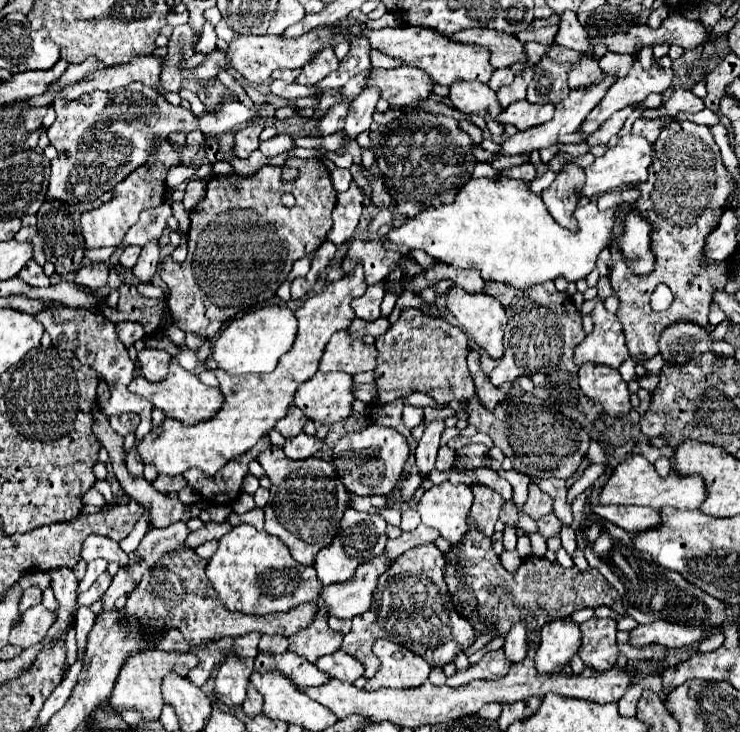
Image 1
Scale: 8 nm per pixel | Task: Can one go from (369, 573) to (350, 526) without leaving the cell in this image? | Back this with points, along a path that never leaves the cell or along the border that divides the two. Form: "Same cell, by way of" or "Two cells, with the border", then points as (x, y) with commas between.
Two cells, with the border (324, 586), (351, 582), (351, 579), (355, 578), (356, 570), (363, 563), (385, 552)

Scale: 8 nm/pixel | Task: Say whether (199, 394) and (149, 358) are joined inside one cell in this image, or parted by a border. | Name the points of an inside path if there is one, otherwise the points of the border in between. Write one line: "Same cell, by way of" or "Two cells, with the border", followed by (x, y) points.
Two cells, with the border (142, 376), (147, 381), (152, 381), (153, 383), (163, 381), (168, 375), (168, 368), (173, 358)

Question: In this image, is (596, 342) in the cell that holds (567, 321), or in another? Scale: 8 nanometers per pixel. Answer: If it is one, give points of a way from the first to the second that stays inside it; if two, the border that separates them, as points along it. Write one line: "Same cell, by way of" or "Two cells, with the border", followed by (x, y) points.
Two cells, with the border (580, 366), (577, 365), (577, 363), (575, 363), (574, 350), (576, 346), (579, 346), (579, 343), (583, 342), (583, 339), (586, 336)

